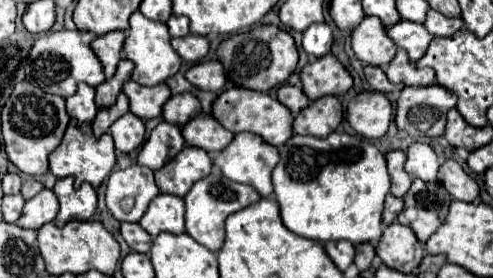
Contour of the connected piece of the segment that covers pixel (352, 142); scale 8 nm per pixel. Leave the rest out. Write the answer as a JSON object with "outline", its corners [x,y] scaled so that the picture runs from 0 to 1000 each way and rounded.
{"outline":[[[677,471],[657,500],[592,486],[584,514],[568,529],[568,579],[552,622],[552,665],[576,809],[609,853],[657,874],[702,860],[726,881],[742,867],[763,874],[775,845],[775,752],[779,709],[791,687],[791,629],[779,558],[730,486],[706,486],[698,471]]]}

